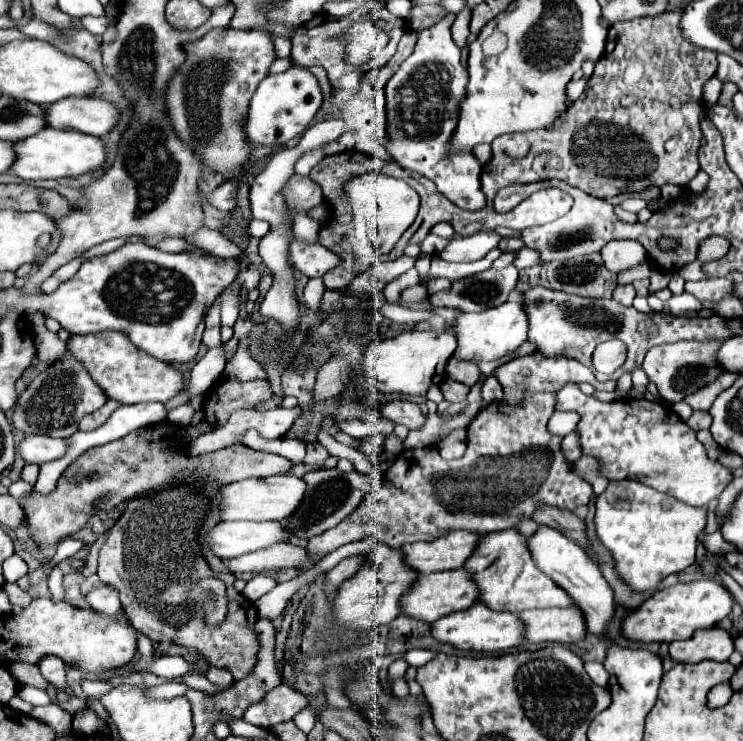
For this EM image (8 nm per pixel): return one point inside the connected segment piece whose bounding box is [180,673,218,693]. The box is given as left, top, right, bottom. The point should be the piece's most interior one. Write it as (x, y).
(196, 681)

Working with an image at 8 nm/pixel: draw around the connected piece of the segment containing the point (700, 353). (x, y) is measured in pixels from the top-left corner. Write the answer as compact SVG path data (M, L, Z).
M688 341L688 343L670 343L670 345L658 345L652 347L642 363L642 369L646 371L648 379L656 383L658 393L664 401L676 403L682 401L686 395L694 393L696 389L702 389L706 383L714 381L722 371L716 367L716 351L722 341L708 341L708 343L698 343L698 341Z

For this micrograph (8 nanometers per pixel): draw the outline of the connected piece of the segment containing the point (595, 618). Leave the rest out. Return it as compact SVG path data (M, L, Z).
M540 527L538 533L530 537L530 551L532 551L536 565L546 575L550 575L550 579L556 581L574 599L574 605L578 605L580 611L584 611L588 631L598 637L604 637L608 623L616 613L614 591L602 577L598 565L586 555L586 551L582 547L578 547L574 541L570 541L558 529L548 529L548 527Z

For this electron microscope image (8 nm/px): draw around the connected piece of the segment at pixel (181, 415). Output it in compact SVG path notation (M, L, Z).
M186 403L186 405L176 407L174 411L170 411L170 413L168 413L168 421L174 423L174 425L178 425L178 427L188 427L194 413L196 413L196 411L190 407L190 403Z

